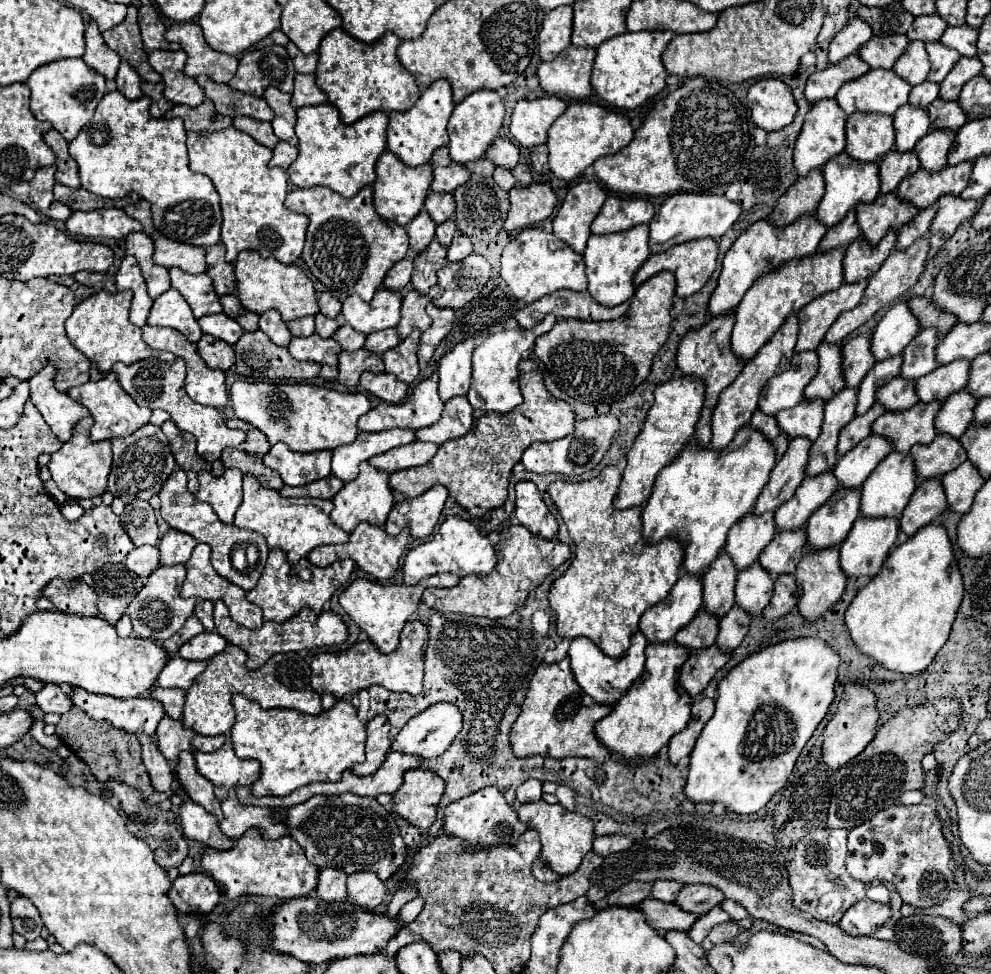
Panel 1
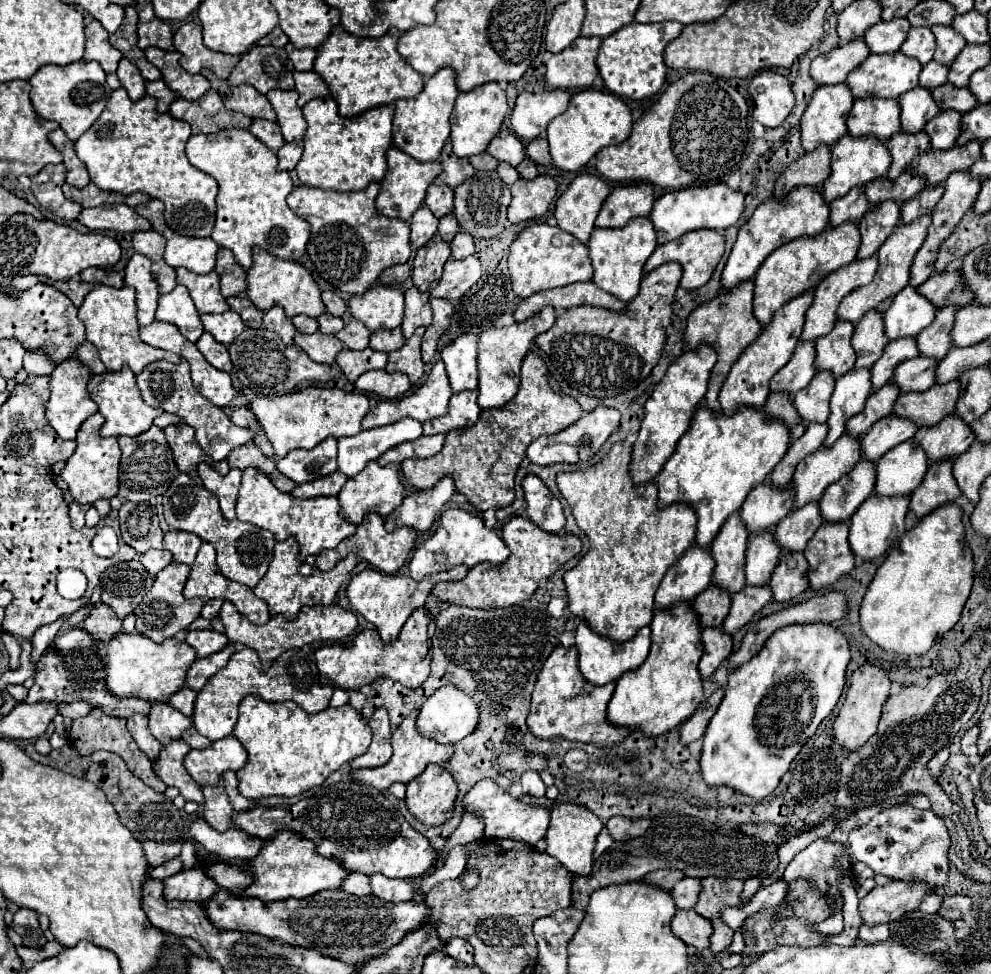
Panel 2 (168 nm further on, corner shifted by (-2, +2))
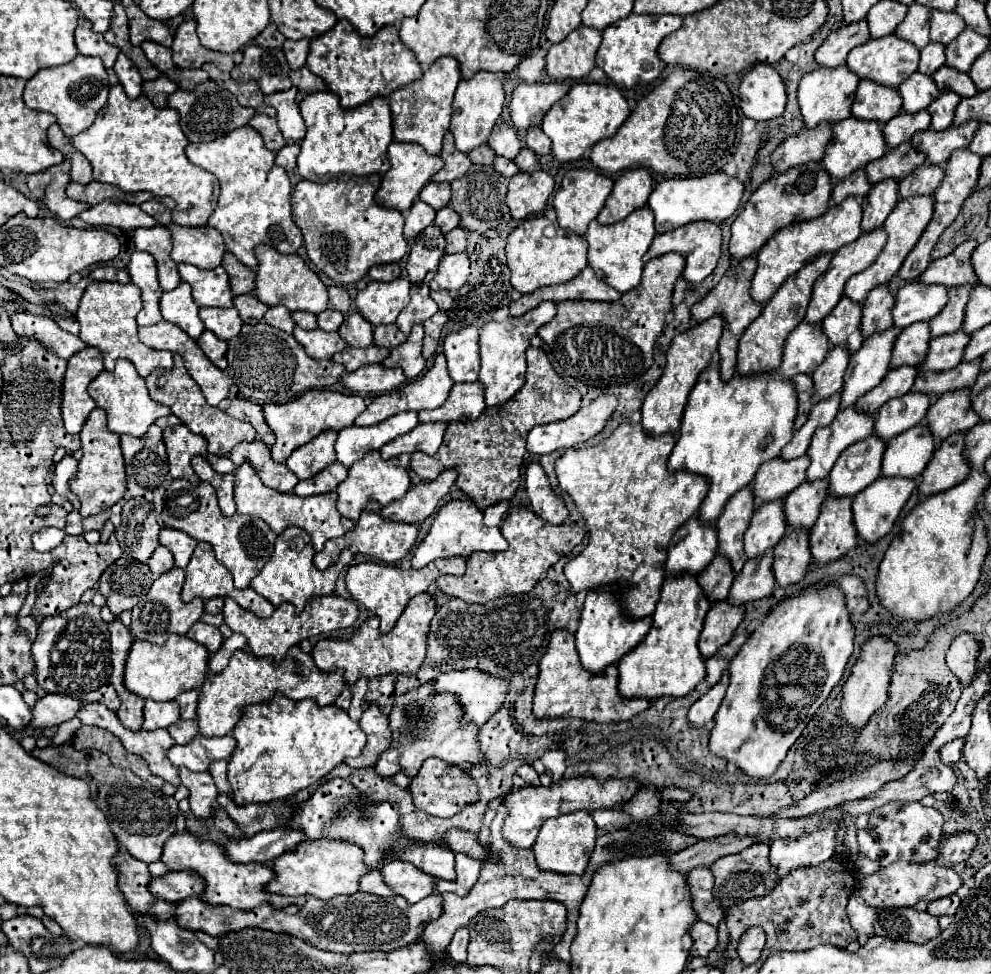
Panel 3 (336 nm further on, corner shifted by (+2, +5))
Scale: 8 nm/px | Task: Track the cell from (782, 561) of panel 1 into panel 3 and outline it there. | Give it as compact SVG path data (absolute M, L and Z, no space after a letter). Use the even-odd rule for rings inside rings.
M820 479L820 483L802 483L784 499L784 517L788 527L810 531L820 515L820 507L828 497L828 481Z

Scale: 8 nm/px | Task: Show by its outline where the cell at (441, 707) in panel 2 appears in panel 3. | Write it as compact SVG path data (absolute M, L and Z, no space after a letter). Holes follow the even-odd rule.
M468 669L468 671L450 671L438 675L434 681L432 695L454 693L462 707L460 725L482 727L488 721L488 717L500 707L506 691L508 683L504 683L500 677Z

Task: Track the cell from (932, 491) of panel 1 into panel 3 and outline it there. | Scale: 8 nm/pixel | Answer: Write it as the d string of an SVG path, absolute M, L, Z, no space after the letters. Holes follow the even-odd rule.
M952 435L952 439L940 443L940 447L934 451L930 463L922 473L922 481L918 485L920 499L952 489L968 477L970 465L962 457L962 451L964 435Z

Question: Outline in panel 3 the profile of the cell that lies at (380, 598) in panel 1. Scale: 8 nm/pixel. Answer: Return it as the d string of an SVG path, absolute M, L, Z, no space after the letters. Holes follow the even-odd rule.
M436 559L432 563L428 563L424 569L416 571L416 569L408 569L402 571L398 567L392 565L382 565L382 563L358 563L352 565L346 573L346 589L352 595L352 599L360 605L364 605L368 611L372 611L376 617L380 617L380 631L382 633L390 633L392 627L396 625L398 617L402 615L406 603L418 595L428 591L428 587L440 577L440 575L464 575L466 571L466 559Z

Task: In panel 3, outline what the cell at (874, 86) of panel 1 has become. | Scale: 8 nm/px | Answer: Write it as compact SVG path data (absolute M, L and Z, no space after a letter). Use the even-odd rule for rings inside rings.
M888 35L884 39L870 39L868 43L852 49L848 55L850 71L856 73L860 79L870 79L878 85L894 89L918 69L918 61L920 61L920 51L908 41L896 39L896 35Z

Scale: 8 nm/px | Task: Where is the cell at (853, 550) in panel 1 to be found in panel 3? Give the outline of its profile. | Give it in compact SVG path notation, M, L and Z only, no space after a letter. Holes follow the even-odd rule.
M878 477L876 483L872 483L872 487L866 487L860 495L856 495L856 499L852 499L852 513L854 513L854 527L856 527L858 537L864 539L866 543L876 543L886 533L890 533L894 527L894 521L898 519L904 503L912 495L914 487L916 487L916 483L912 479Z

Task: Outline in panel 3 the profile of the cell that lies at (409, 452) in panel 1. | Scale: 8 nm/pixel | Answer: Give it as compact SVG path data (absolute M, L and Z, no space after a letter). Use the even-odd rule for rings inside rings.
M420 423L410 433L394 439L392 443L386 443L380 449L380 455L384 459L398 457L402 453L414 453L414 451L434 455L438 451L438 447L442 445L444 431L446 431L446 423Z

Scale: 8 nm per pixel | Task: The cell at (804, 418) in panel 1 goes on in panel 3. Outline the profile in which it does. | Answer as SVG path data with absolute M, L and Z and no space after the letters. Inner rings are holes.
M832 347L828 351L826 359L812 373L812 381L814 381L812 391L814 391L816 401L828 399L836 391L840 391L842 377L844 377L844 371L848 367L848 359L850 359L850 355L842 347Z

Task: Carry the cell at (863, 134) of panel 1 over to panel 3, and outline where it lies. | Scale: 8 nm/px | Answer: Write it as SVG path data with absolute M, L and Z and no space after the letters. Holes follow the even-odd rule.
M876 83L858 85L858 91L852 103L852 117L888 123L900 111L902 111L902 103L896 89L876 87Z

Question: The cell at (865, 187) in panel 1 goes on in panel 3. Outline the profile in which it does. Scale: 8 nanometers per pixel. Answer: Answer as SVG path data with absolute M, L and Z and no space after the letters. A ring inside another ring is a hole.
M848 117L848 119L836 123L836 127L832 127L832 141L826 147L824 167L834 181L842 181L842 179L850 177L856 169L862 169L868 163L880 159L886 151L888 149L884 145L882 129L876 121L862 121L862 119Z

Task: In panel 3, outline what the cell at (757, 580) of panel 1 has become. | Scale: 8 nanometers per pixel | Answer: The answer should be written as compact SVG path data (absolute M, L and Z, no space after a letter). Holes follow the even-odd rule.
M768 503L768 507L758 507L744 535L744 551L748 559L770 555L786 531L788 527L784 523L782 503Z

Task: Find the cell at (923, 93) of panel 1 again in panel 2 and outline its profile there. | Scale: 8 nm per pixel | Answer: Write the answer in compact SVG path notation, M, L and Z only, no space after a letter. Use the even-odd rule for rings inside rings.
M932 60L932 62L928 62L928 66L922 66L920 86L934 90L934 88L946 84L946 76L948 76L948 66L940 66L940 62Z

